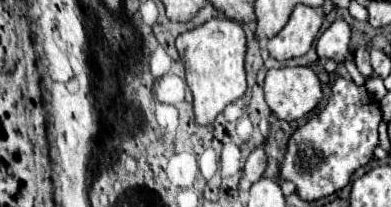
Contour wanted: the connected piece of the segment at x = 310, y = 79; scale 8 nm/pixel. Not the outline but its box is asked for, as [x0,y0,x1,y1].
[265,67,321,121]

